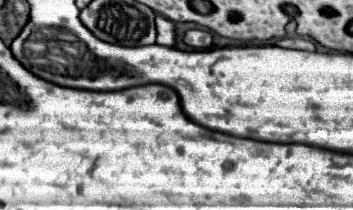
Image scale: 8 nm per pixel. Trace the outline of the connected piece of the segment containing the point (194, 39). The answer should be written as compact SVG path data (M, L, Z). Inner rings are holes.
M187 30L183 34L183 42L187 46L191 46L193 50L207 50L211 48L211 34L209 32L203 32L203 30Z

